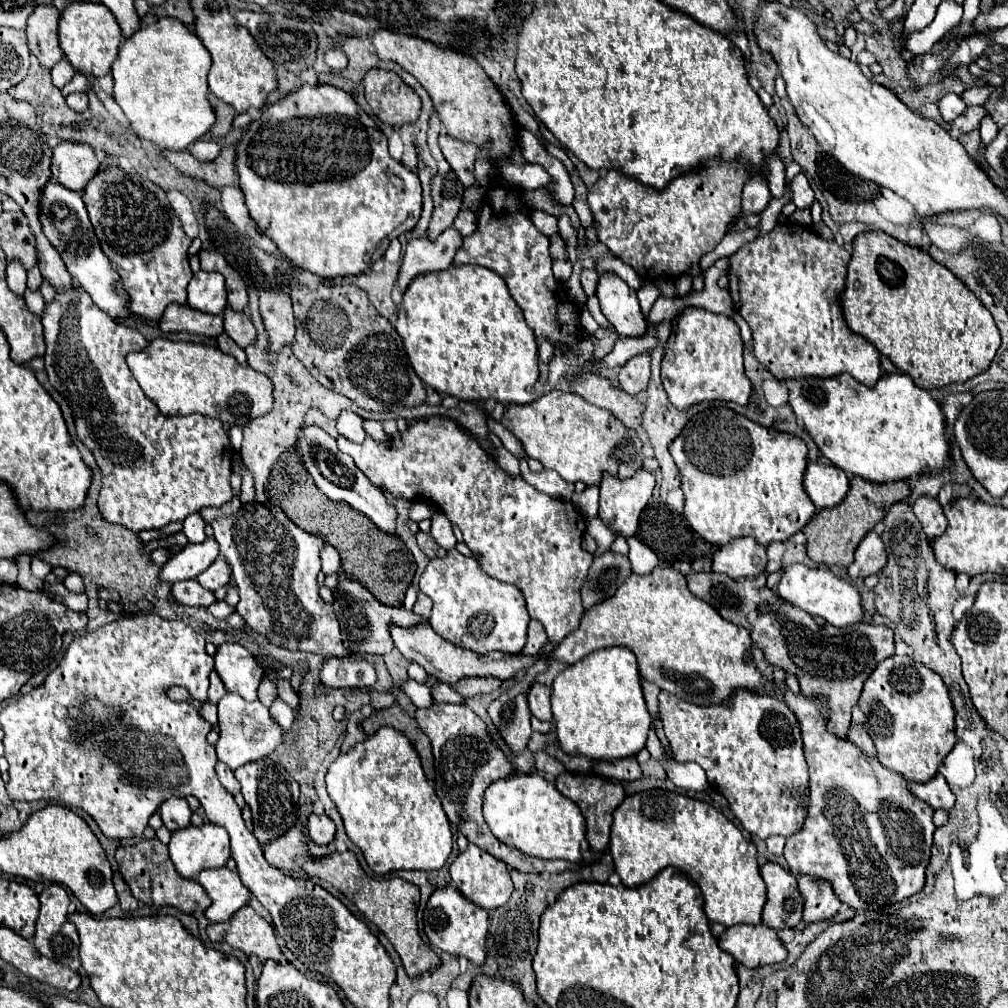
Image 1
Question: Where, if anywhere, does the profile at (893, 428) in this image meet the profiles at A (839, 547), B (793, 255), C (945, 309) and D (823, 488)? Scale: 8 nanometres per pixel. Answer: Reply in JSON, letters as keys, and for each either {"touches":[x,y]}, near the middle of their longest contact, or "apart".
{"A":{"touches":[880,482]},"B":{"touches":[838,375]},"C":{"touches":[914,383]},"D":{"touches":[835,465]}}

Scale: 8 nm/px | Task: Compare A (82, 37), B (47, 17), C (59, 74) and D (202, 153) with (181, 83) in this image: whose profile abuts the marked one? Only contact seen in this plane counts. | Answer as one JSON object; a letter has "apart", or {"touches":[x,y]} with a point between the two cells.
{"A":{"touches":[117,55]},"B":"apart","C":"apart","D":{"touches":[196,140]}}

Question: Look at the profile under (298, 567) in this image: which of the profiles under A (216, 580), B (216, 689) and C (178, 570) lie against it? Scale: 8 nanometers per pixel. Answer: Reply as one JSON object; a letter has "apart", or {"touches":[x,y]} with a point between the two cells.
{"A":{"touches":[228,563]},"B":"apart","C":{"touches":[217,544]}}

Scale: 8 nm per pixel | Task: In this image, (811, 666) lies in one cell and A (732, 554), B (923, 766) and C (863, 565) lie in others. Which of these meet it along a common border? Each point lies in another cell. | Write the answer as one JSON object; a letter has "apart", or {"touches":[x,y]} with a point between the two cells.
{"A":{"touches":[739,577]},"B":{"touches":[870,674]},"C":"apart"}

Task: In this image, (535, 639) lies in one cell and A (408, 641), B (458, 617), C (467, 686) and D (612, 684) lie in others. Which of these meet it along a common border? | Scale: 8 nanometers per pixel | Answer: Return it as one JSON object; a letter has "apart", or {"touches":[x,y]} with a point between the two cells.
{"A":{"touches":[527,655]},"B":{"touches":[526,636]},"C":"apart","D":"apart"}

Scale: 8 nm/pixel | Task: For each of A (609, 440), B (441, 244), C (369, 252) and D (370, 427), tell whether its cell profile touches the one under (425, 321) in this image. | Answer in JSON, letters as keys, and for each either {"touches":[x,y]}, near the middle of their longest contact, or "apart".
{"A":{"touches":[523,404]},"B":{"touches":[426,273]},"C":"apart","D":"apart"}

